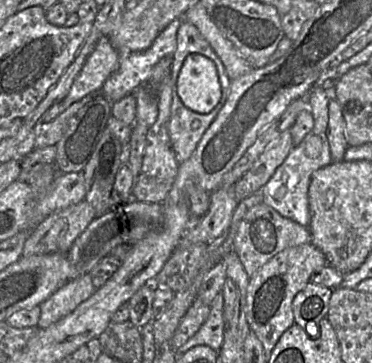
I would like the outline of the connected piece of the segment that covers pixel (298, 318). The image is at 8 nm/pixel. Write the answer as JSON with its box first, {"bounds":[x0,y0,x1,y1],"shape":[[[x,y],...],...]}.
{"bounds":[292,283,333,337],"shape":[[[309,283],[292,303],[295,324],[302,327],[309,337],[319,336],[318,323],[327,317],[333,289]]]}

